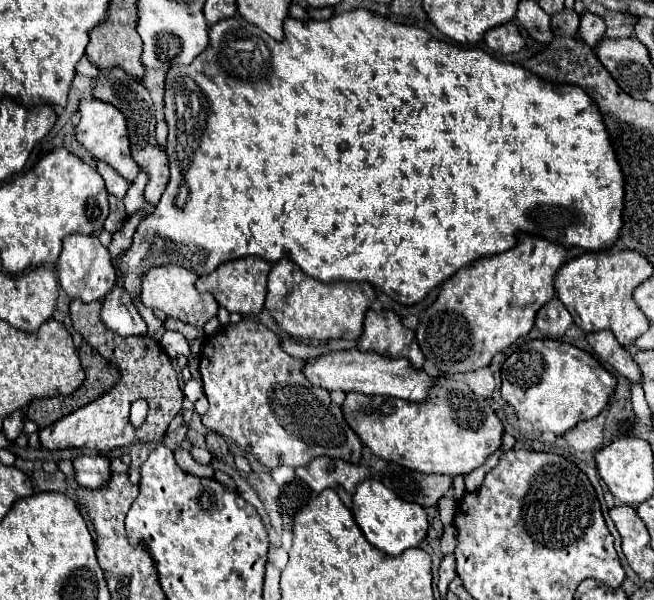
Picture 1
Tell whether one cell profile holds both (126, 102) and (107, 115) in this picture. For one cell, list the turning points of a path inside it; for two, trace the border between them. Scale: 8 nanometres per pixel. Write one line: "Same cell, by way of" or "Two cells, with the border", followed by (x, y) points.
Two cells, with the border (93, 98), (104, 101), (104, 103), (110, 103), (110, 105), (117, 107), (124, 114), (128, 128), (131, 154), (134, 161), (141, 167), (141, 170)

